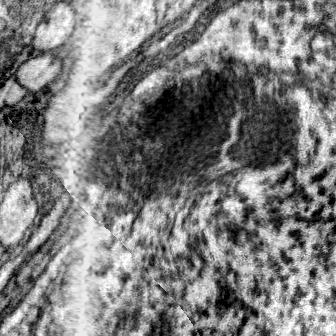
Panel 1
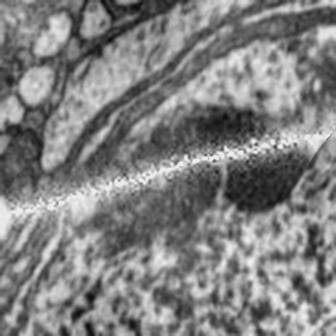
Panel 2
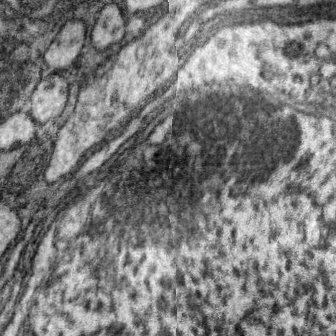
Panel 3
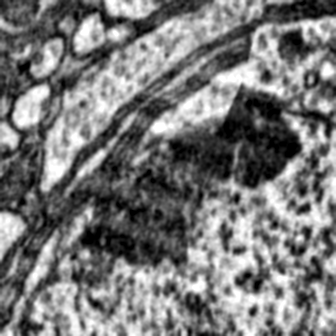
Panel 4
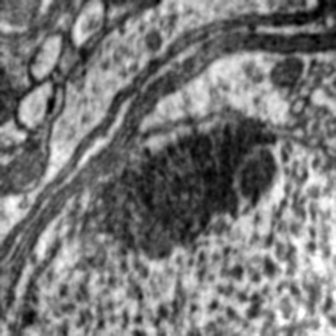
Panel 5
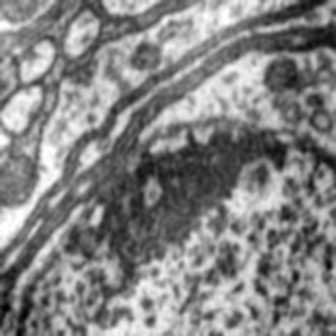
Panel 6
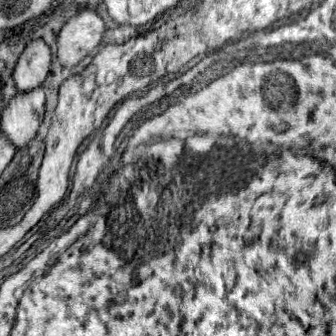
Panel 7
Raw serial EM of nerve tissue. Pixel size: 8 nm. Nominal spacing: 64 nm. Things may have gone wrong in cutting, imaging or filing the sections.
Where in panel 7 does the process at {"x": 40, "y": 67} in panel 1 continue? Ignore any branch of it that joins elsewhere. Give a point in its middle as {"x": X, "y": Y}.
{"x": 22, "y": 120}

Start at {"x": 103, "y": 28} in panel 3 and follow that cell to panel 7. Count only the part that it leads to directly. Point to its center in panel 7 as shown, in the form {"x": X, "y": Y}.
{"x": 84, "y": 33}

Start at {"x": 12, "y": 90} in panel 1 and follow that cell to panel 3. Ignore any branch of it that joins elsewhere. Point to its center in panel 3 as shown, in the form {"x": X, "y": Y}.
{"x": 14, "y": 132}

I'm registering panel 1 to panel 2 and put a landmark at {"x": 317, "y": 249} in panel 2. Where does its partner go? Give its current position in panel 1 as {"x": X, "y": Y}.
{"x": 295, "y": 241}

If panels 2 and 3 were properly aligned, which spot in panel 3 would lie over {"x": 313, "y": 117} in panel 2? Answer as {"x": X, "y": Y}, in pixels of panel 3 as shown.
{"x": 322, "y": 87}

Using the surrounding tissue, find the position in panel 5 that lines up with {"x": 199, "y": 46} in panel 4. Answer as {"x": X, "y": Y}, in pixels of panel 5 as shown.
{"x": 195, "y": 21}

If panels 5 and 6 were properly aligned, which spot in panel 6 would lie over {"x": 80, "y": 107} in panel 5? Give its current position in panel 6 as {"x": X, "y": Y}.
{"x": 78, "y": 104}

